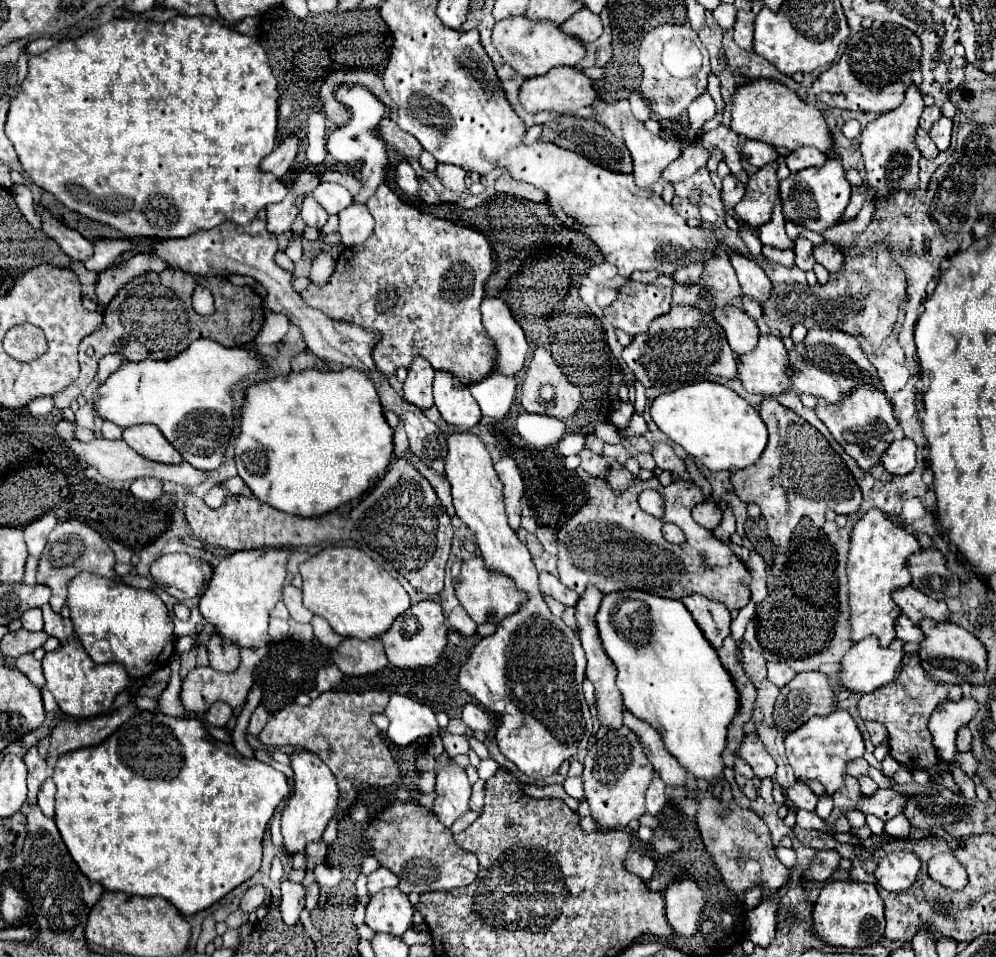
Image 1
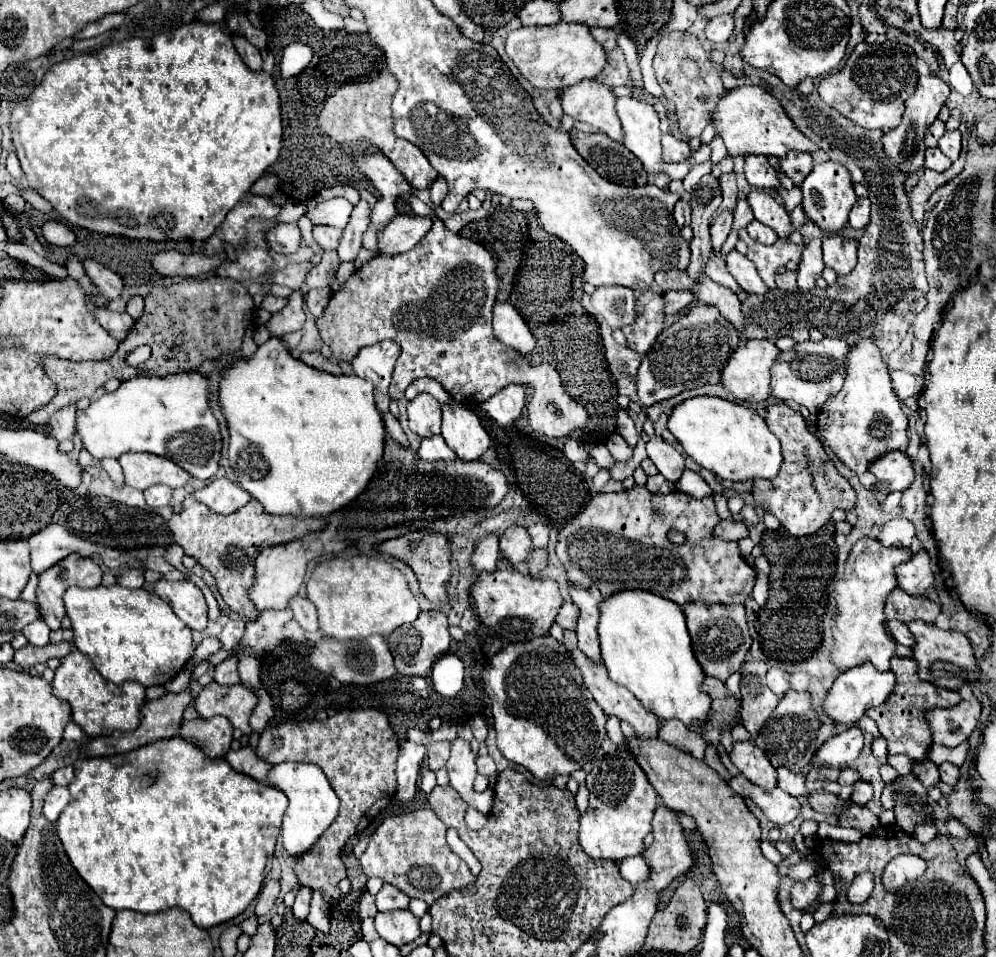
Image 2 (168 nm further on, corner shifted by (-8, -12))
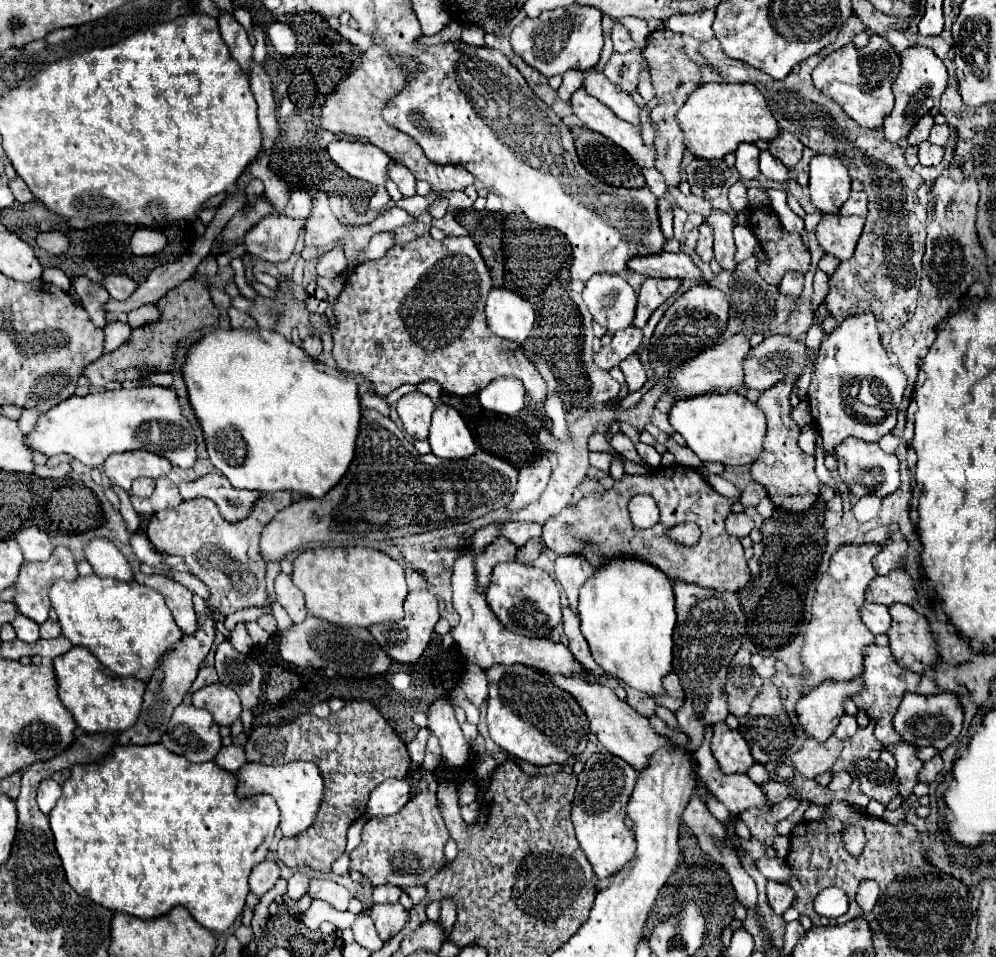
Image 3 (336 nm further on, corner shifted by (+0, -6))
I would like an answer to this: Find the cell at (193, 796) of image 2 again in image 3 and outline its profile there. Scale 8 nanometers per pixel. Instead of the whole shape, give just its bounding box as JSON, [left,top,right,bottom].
[50,745,278,933]

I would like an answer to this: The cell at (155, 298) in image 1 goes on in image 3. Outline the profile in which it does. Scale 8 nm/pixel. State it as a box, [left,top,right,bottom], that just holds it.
[84,279,218,387]

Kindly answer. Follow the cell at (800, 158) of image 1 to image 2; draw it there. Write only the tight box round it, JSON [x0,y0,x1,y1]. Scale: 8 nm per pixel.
[780,151,814,185]

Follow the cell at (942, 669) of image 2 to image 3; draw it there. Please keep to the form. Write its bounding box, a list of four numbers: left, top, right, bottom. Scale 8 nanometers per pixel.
[888,605,936,673]

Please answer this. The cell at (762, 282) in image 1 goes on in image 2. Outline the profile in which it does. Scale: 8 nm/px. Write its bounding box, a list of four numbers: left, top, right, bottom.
[726,251,770,295]

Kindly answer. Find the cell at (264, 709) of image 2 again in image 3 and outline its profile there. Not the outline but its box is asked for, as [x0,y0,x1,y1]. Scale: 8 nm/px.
[216,641,263,709]

